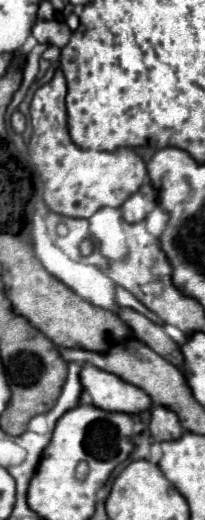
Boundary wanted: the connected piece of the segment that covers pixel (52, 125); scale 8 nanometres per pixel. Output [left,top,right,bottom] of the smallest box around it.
[28,70,146,218]

